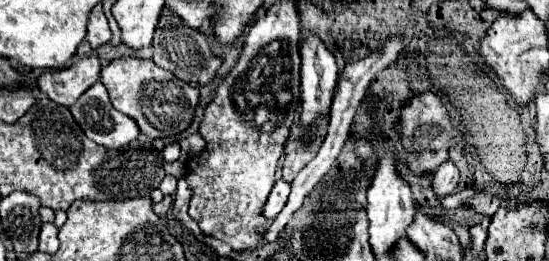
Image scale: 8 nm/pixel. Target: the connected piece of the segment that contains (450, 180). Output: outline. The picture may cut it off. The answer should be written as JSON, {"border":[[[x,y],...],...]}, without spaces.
{"border":[[[452,160],[444,162],[436,172],[434,172],[434,178],[432,178],[432,190],[438,198],[444,198],[448,194],[454,192],[454,188],[458,186],[458,168],[454,166]]]}

